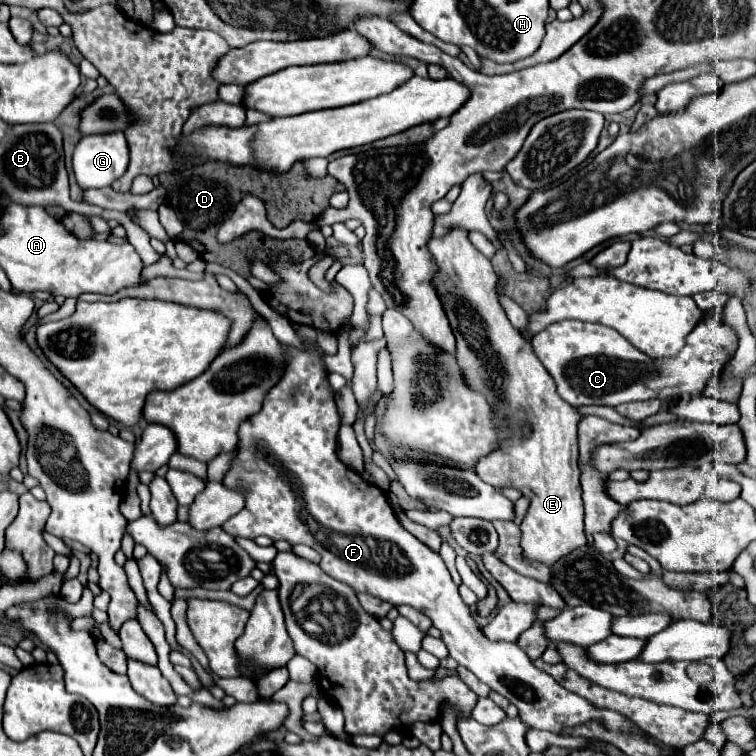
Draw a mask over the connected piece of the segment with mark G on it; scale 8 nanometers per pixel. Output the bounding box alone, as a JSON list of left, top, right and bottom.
[73,133,129,189]

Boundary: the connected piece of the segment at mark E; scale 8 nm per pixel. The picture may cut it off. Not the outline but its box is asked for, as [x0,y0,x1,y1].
[427,229,587,567]

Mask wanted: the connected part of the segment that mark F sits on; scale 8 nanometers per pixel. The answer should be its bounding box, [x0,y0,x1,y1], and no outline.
[221,327,653,739]

